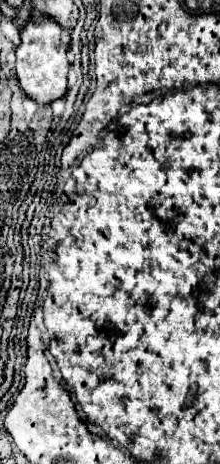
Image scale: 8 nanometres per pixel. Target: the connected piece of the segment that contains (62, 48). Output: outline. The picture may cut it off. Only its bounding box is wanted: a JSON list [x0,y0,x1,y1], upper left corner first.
[16,17,68,103]

